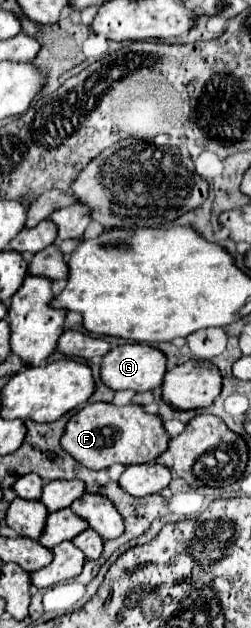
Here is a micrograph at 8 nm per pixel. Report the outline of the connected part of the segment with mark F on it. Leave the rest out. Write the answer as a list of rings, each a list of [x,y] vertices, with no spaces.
[[[114,403],[86,405],[70,417],[60,437],[64,451],[88,469],[106,469],[114,463],[126,467],[130,463],[150,463],[168,447],[168,441],[170,439],[162,427],[162,421],[156,415],[144,413],[144,409],[138,405],[118,407]]]

